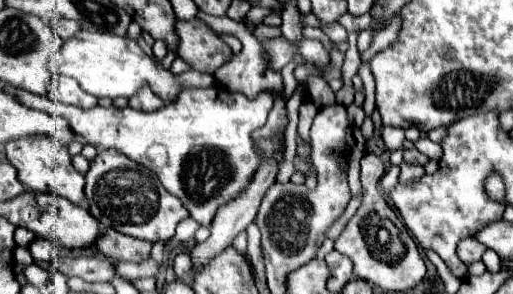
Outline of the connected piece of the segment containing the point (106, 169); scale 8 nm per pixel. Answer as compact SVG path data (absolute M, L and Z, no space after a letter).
M116 149L100 151L96 159L90 161L90 169L84 177L90 213L106 227L112 227L124 235L146 239L150 243L168 241L174 237L176 225L188 217L186 209L182 209L182 201L166 193L152 171Z

